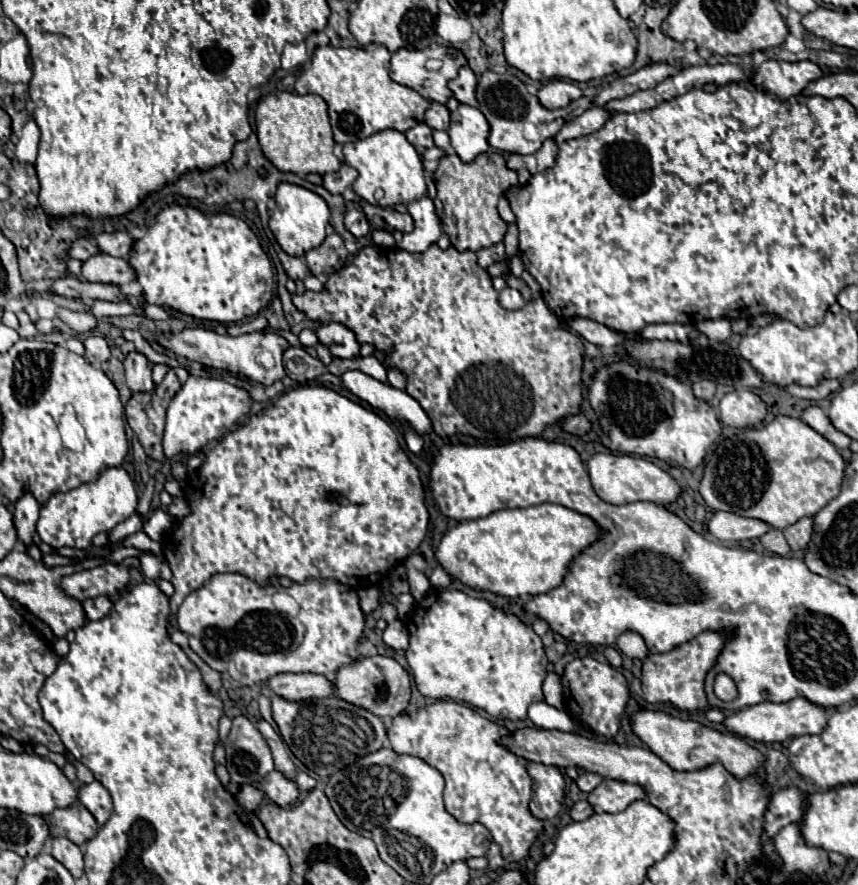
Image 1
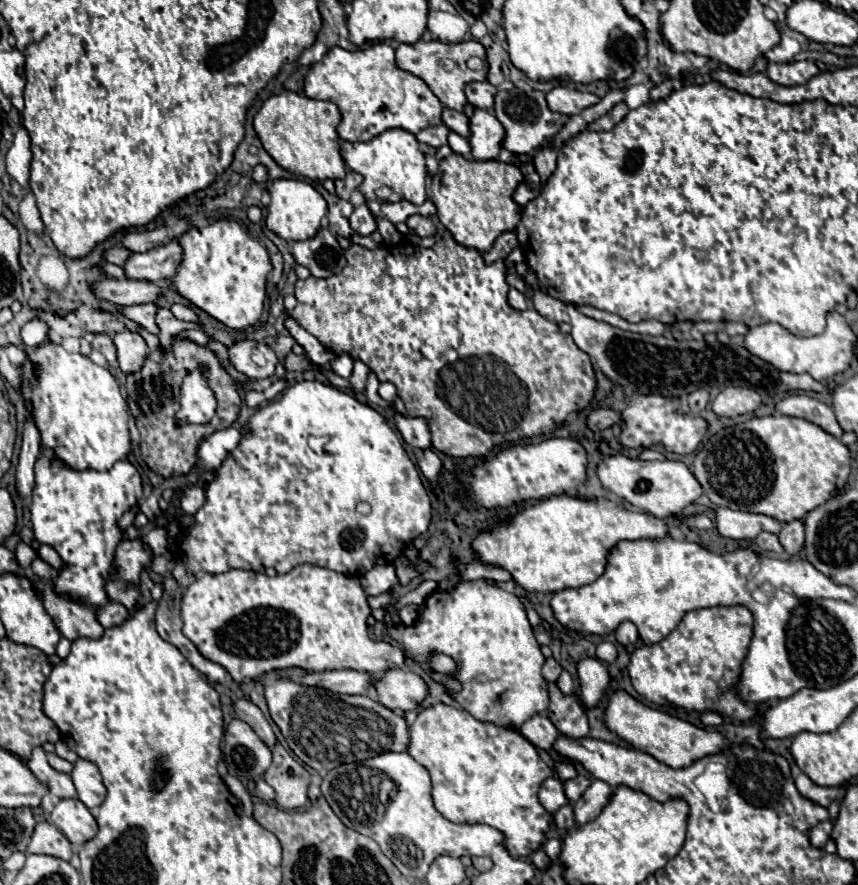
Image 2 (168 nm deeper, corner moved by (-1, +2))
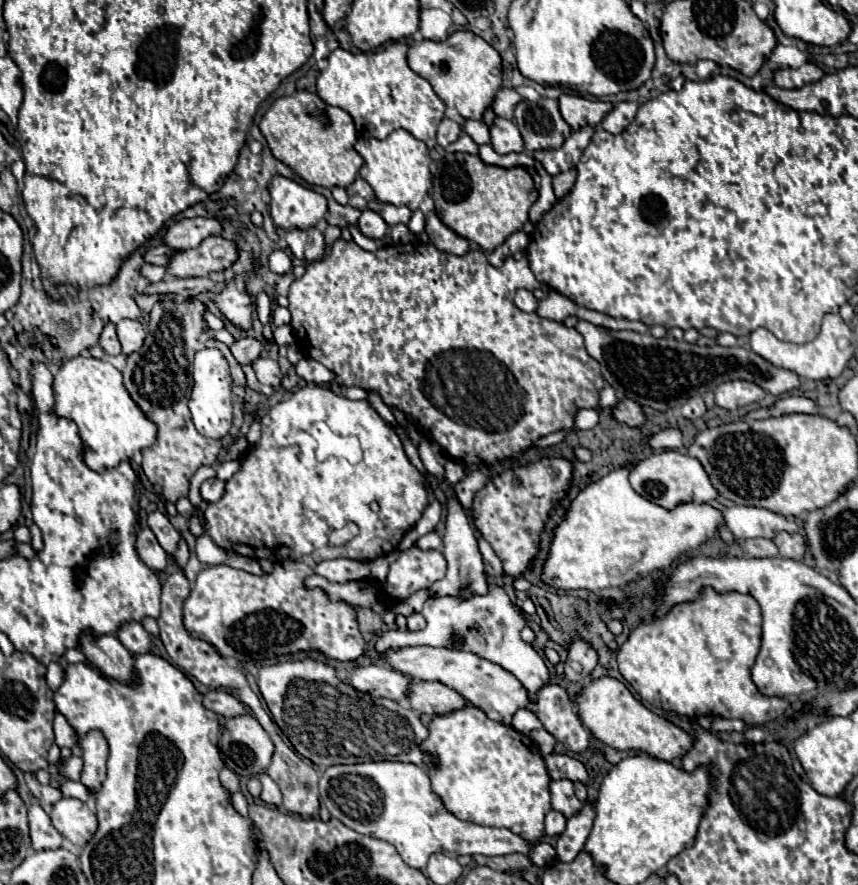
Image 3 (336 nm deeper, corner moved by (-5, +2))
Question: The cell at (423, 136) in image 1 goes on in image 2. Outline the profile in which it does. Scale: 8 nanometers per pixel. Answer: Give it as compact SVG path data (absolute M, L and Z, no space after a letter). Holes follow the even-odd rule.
M438 124L438 126L432 126L432 128L426 128L424 132L420 132L416 138L418 142L424 142L424 144L430 144L434 148L440 148L446 144L446 138L448 138L448 128L444 124Z

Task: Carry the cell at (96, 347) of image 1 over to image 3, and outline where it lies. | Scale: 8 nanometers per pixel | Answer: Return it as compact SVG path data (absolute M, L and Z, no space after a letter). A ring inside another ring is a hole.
M106 324L102 334L100 334L100 346L108 356L118 356L120 350L120 342L116 338L116 326L114 324Z

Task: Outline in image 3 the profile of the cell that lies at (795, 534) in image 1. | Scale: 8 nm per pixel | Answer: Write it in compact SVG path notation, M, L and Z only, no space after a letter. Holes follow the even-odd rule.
M780 532L780 534L776 534L774 542L776 542L782 558L800 560L800 558L804 556L806 540L804 540L804 536L800 536L798 532L794 532L794 534L790 534L790 532Z

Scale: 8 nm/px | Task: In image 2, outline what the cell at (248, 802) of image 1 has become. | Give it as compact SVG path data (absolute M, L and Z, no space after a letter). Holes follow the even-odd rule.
M260 778L260 780L256 780L256 796L258 796L260 800L264 800L264 802L272 802L276 794L274 794L274 788L268 786L268 784Z

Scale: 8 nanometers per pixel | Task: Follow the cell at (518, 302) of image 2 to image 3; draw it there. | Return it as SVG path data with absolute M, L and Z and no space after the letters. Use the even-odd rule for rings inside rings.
M518 290L518 292L516 292L516 298L514 298L514 304L516 304L522 312L534 312L536 306L538 306L534 294L528 292L528 290Z

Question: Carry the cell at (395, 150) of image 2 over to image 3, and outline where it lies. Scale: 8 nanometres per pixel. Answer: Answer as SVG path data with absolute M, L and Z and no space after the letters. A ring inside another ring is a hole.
M394 130L386 140L358 140L356 142L356 152L364 158L364 164L360 168L360 176L372 186L376 198L386 204L394 206L408 206L412 212L418 210L420 202L428 194L430 188L430 154L428 148L422 140L414 138L406 130Z

